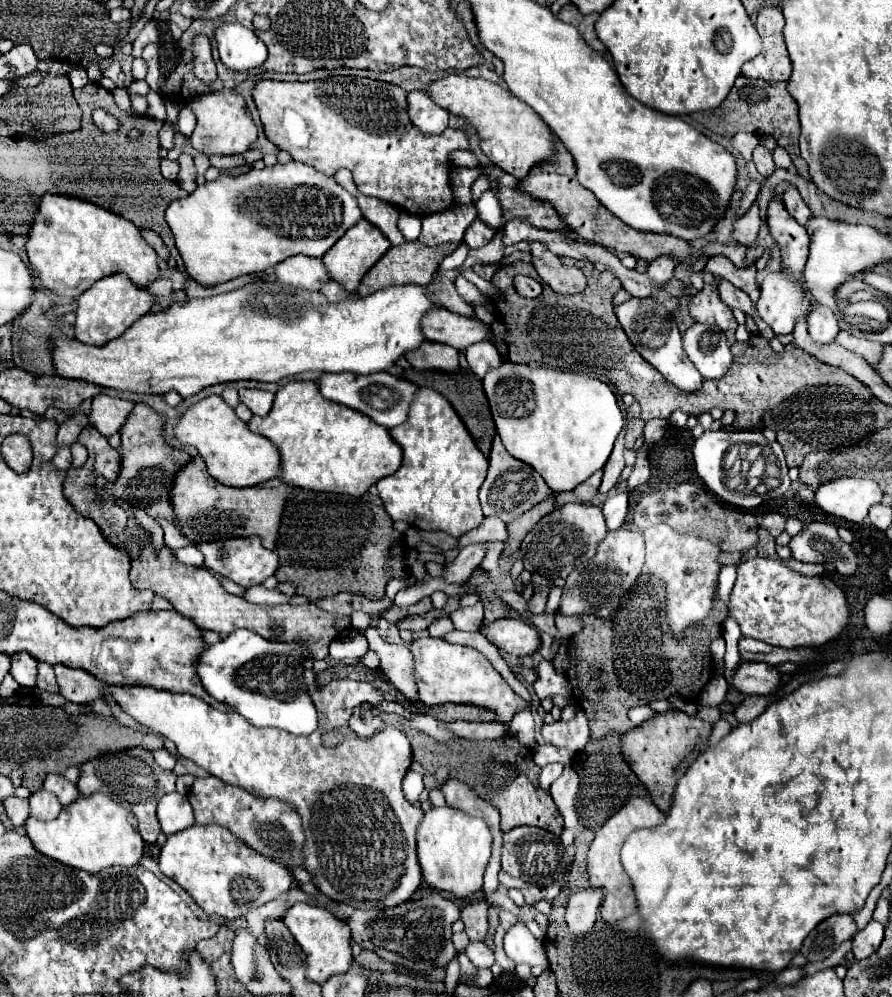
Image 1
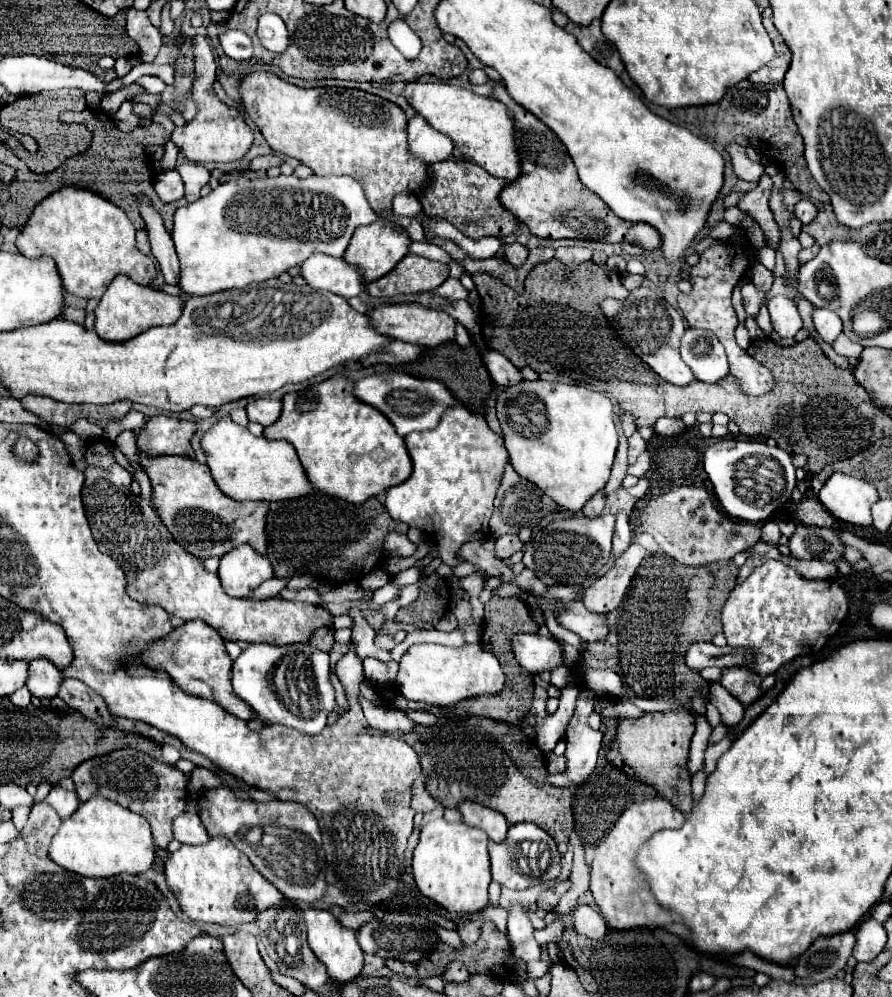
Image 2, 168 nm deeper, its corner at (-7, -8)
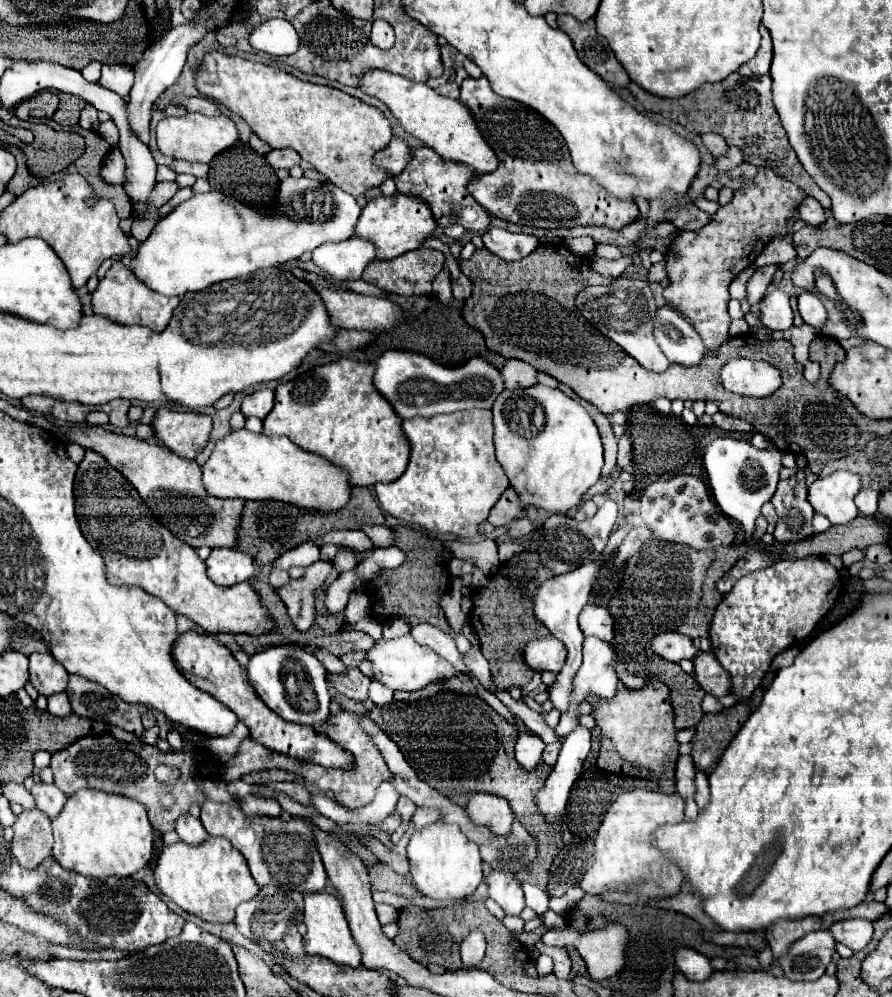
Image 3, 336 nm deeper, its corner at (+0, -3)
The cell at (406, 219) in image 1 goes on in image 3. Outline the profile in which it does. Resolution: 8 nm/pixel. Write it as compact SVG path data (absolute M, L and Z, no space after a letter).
M310 178L282 180L270 212L254 210L222 192L198 194L158 220L152 234L138 244L132 272L164 296L200 292L216 282L300 258L324 242L348 240L354 236L360 212L354 196L330 182Z

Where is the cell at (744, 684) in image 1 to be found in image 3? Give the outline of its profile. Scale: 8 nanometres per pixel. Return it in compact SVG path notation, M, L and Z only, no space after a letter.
M698 652L694 656L694 680L704 692L718 698L730 692L730 676L712 652Z

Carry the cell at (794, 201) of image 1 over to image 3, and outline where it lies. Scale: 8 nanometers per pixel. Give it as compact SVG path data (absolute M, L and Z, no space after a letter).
M810 196L802 200L802 204L800 204L798 212L800 212L800 218L802 218L804 222L812 224L812 226L822 226L822 224L826 222L824 208L820 206L820 202L818 202L818 200L814 200L814 198L810 198Z

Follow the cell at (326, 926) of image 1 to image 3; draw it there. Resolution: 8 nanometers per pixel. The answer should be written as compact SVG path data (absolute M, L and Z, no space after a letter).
M314 892L314 894L304 896L304 904L306 904L304 924L308 928L308 932L304 934L304 950L308 954L324 956L336 964L358 968L362 964L360 948L356 948L356 942L352 940L348 922L344 920L344 908L342 908L340 900L334 898L332 894L326 894L326 892Z

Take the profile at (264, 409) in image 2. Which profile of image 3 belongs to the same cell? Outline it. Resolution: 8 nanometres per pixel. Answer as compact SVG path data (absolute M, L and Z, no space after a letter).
M260 388L242 400L244 416L256 416L260 420L264 420L270 414L272 406L274 406L274 390L272 388Z

